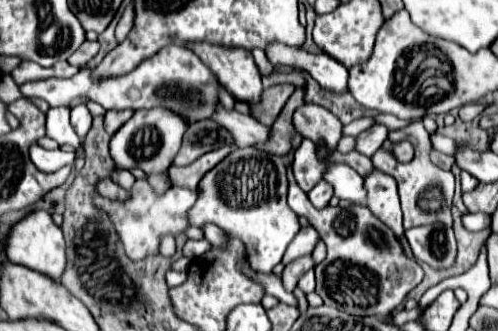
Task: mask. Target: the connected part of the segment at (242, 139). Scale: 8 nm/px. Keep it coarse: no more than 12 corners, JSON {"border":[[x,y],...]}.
{"border":[[225,111],[213,121],[235,135],[235,147],[265,143],[271,127],[249,115]]}

